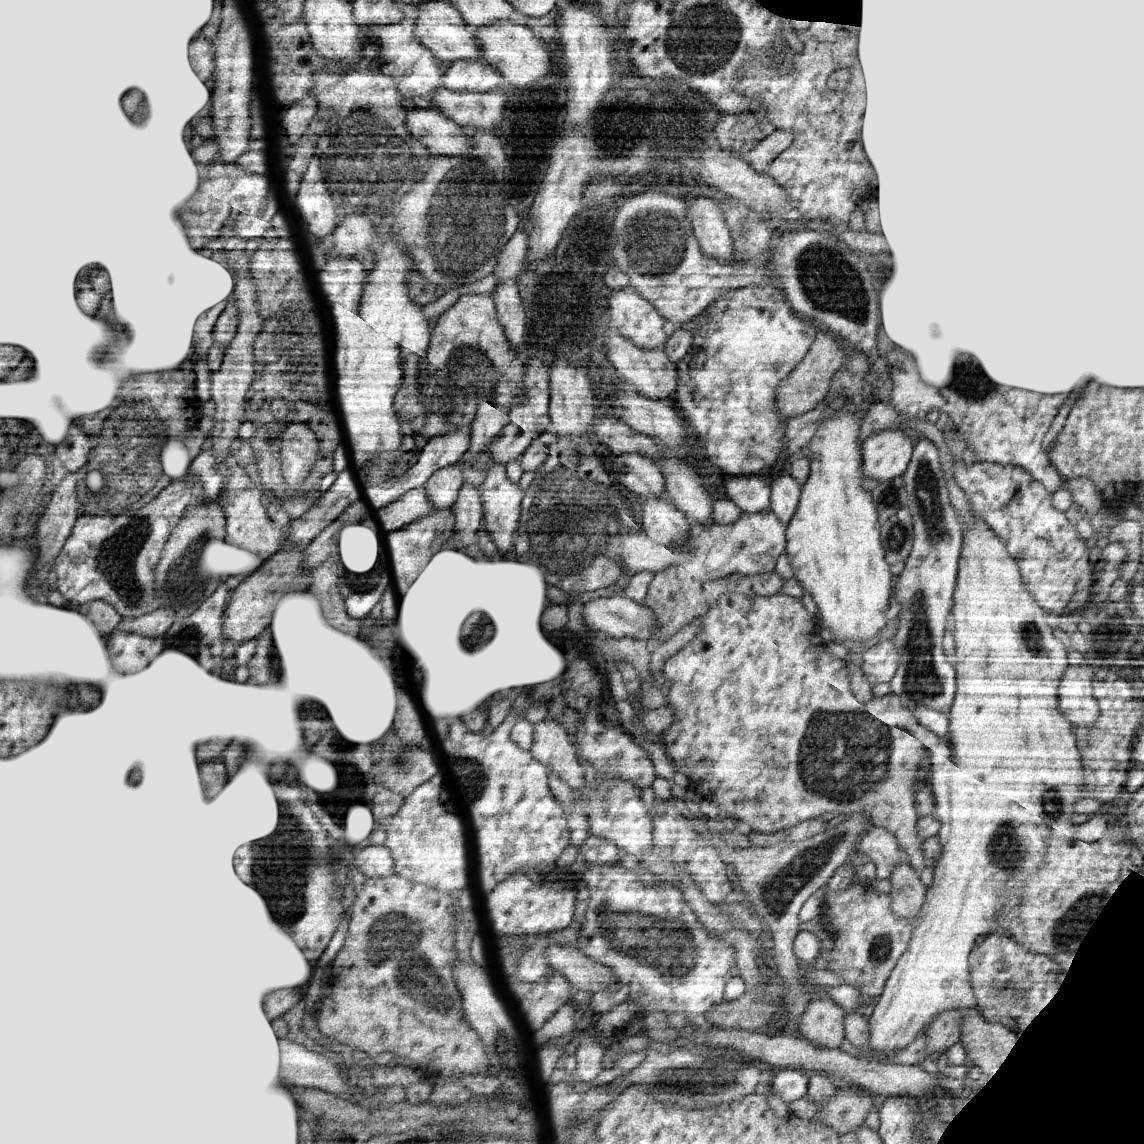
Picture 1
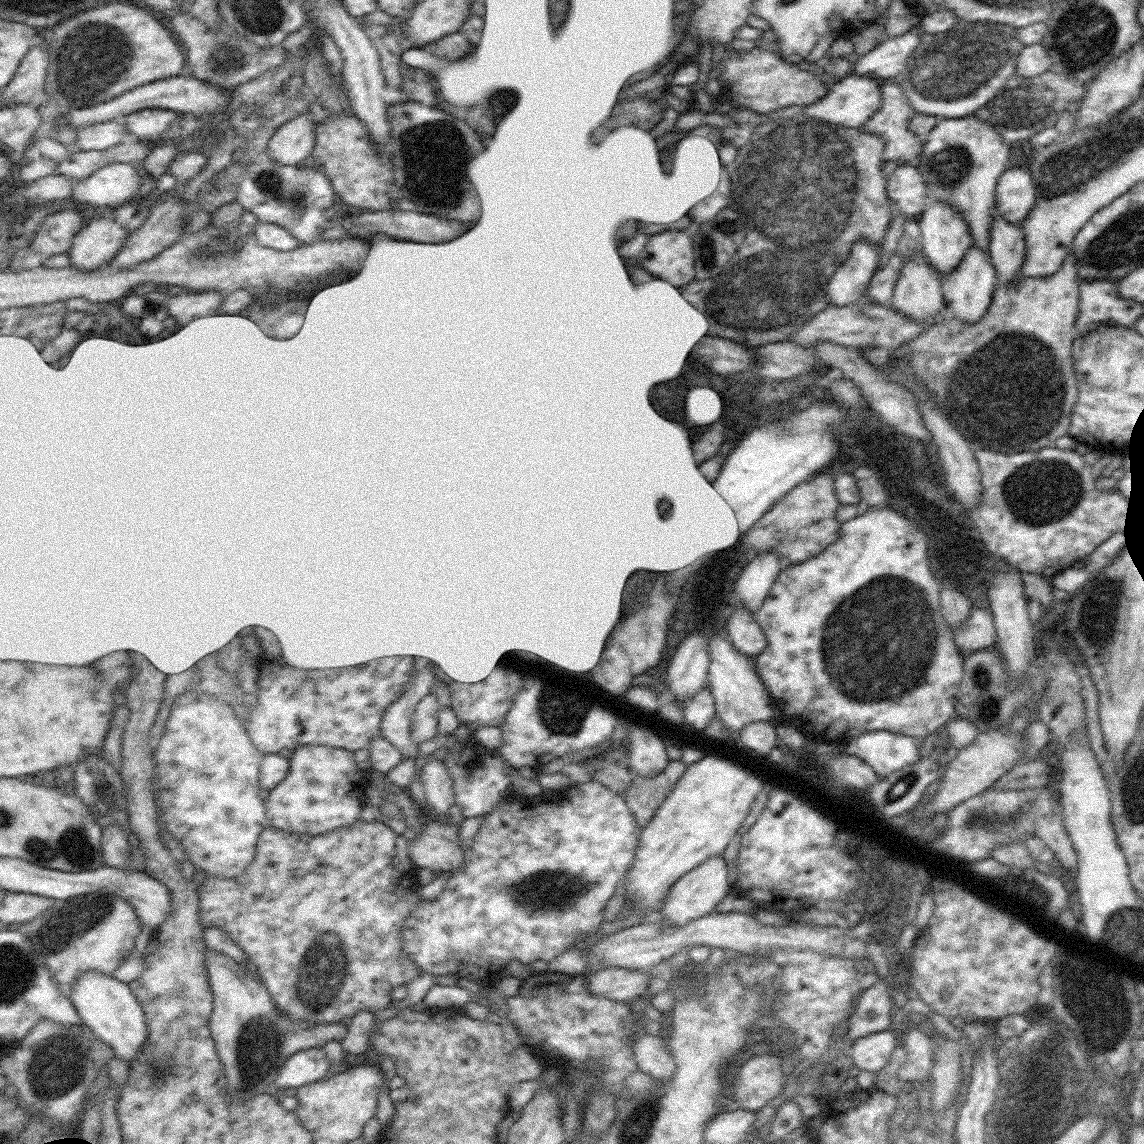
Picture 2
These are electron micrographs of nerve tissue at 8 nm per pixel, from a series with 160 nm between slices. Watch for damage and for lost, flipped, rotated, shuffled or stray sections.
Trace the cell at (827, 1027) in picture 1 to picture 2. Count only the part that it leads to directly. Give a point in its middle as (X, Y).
(334, 1111)

